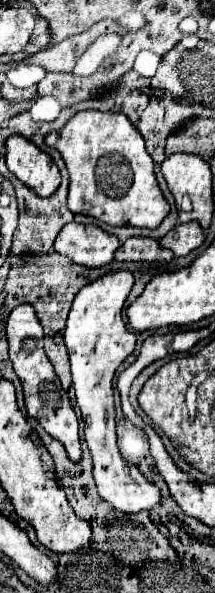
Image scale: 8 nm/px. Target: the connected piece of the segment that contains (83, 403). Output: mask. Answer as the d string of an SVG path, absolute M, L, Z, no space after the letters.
M118 270L86 284L72 302L64 330L76 400L82 410L82 418L86 424L86 442L94 460L94 480L98 486L98 494L102 500L110 502L114 508L128 514L150 510L160 502L160 490L154 484L150 484L132 462L126 462L116 446L112 378L118 366L134 352L136 346L136 336L126 328L122 320L122 308L132 290L132 284L134 276L128 270Z

